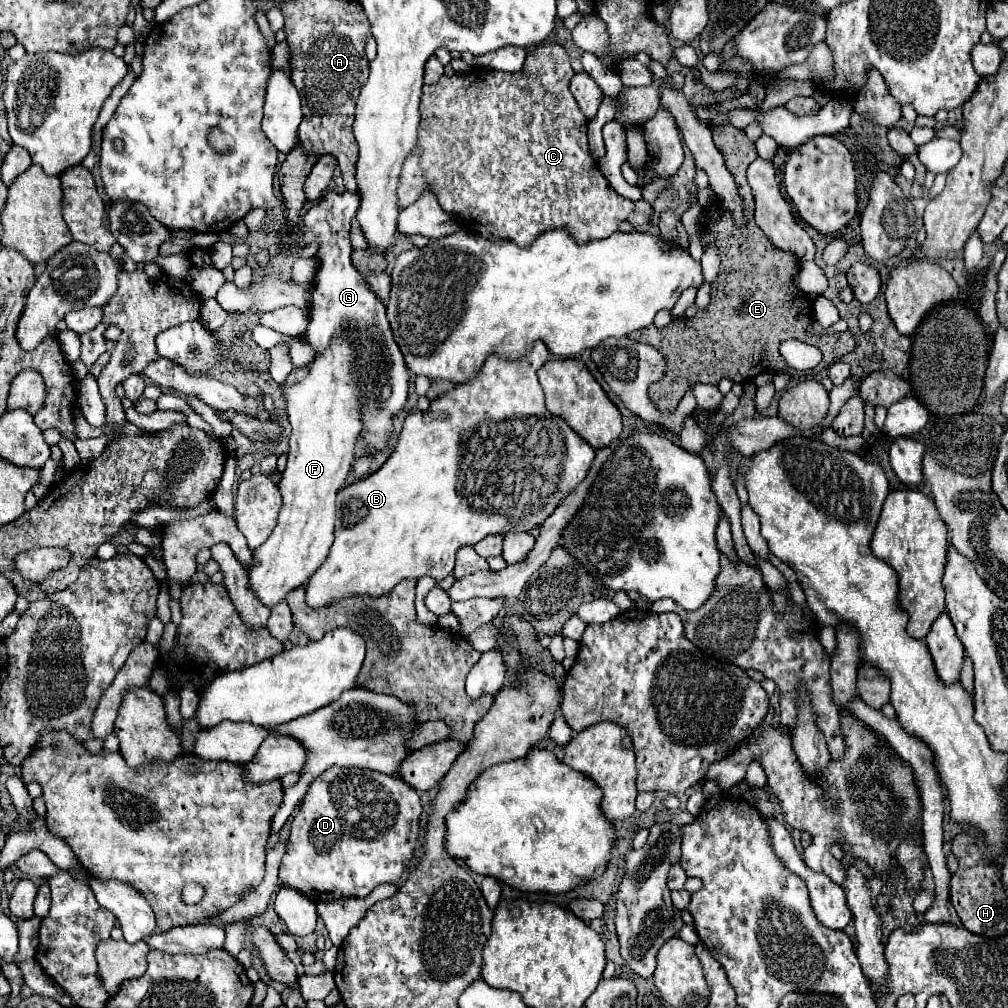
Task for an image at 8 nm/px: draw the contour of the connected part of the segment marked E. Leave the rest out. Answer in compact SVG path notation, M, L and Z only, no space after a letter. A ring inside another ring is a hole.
M714 128L712 136L740 190L744 202L744 226L734 224L732 212L720 200L714 200L704 208L700 240L704 248L716 246L720 256L720 272L710 284L710 304L704 310L698 310L694 318L676 318L664 328L648 326L630 334L632 340L660 350L668 362L664 378L648 388L650 400L664 412L678 406L686 392L686 384L718 384L722 378L744 384L770 370L772 374L786 372L786 362L780 356L778 346L788 338L814 344L822 350L824 358L810 374L820 374L854 348L854 336L808 332L814 324L812 300L796 288L800 260L792 252L772 246L770 238L754 224L754 199L746 179L748 164L758 158L754 144L736 128Z

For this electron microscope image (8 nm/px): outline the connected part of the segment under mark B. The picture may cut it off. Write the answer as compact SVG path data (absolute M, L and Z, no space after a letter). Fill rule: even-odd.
M538 340L532 348L532 352L524 358L524 360L502 360L498 356L490 356L484 364L484 368L480 370L480 374L470 380L468 384L460 384L456 386L452 392L444 394L442 398L434 400L430 404L428 412L412 412L406 420L404 420L404 428L398 436L398 444L396 450L392 452L392 456L386 460L386 464L376 470L372 476L350 484L346 488L342 488L336 496L336 530L334 530L334 544L330 548L328 558L324 560L324 564L316 570L316 574L308 580L308 588L306 588L306 602L308 606L316 608L316 606L328 606L330 602L338 602L340 598L346 596L356 596L356 594L366 594L366 596L382 596L388 594L398 582L402 580L420 580L424 576L432 576L436 580L444 580L448 574L452 574L454 570L454 554L460 546L464 544L476 544L480 542L484 536L488 534L504 534L506 532L528 532L534 526L540 526L560 504L562 498L566 498L588 474L592 460L596 456L596 450L592 446L588 446L584 442L584 438L580 438L562 418L556 418L554 414L550 414L544 406L544 394L542 388L538 384L536 372L540 370L540 366L544 366L550 360L550 350L548 346Z

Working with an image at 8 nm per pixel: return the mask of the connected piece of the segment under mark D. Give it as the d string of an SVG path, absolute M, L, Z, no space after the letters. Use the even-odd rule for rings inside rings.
M332 766L316 776L290 828L290 848L280 866L280 882L302 892L312 902L332 902L334 898L366 898L380 884L396 884L414 856L420 798L400 776L374 770Z

